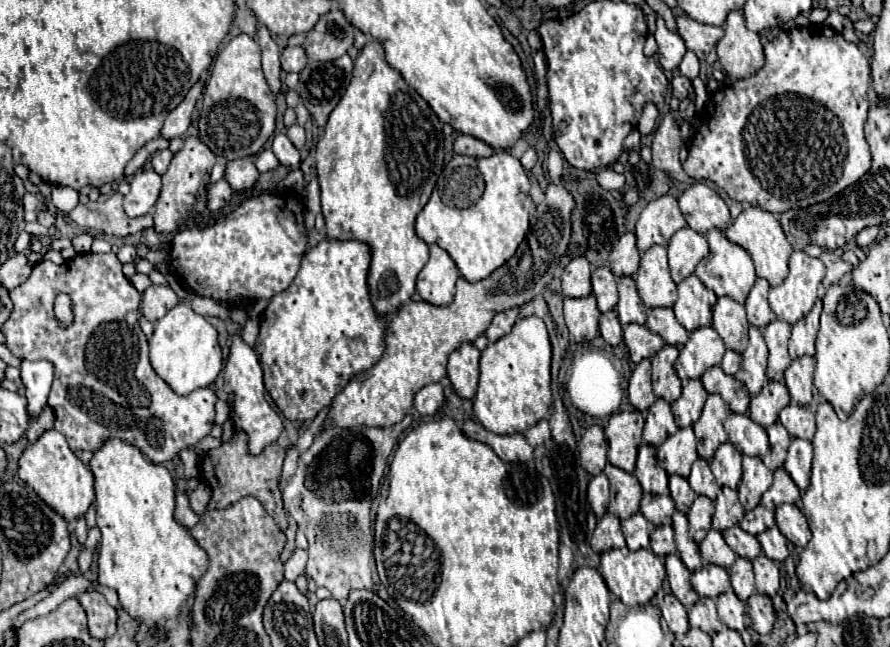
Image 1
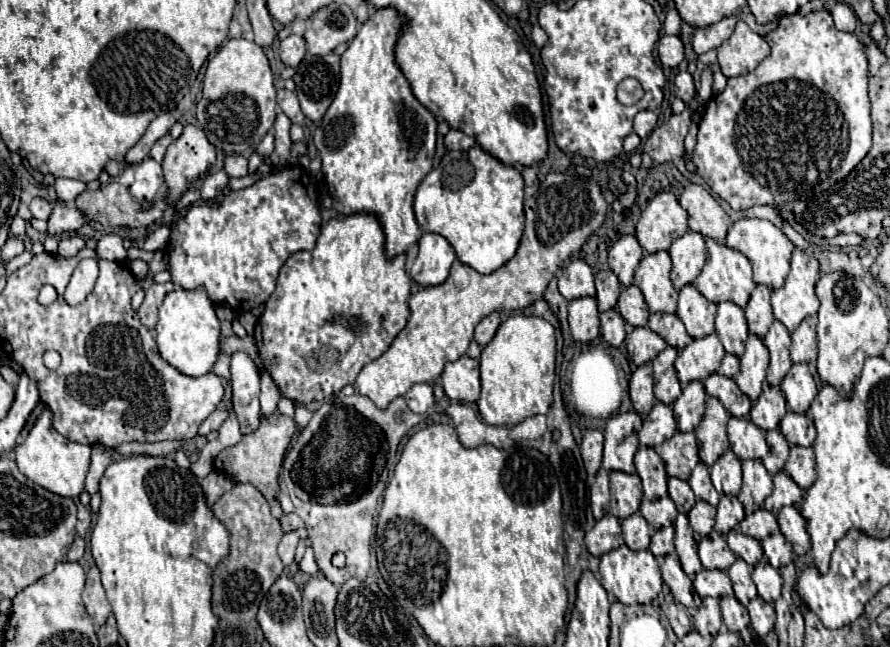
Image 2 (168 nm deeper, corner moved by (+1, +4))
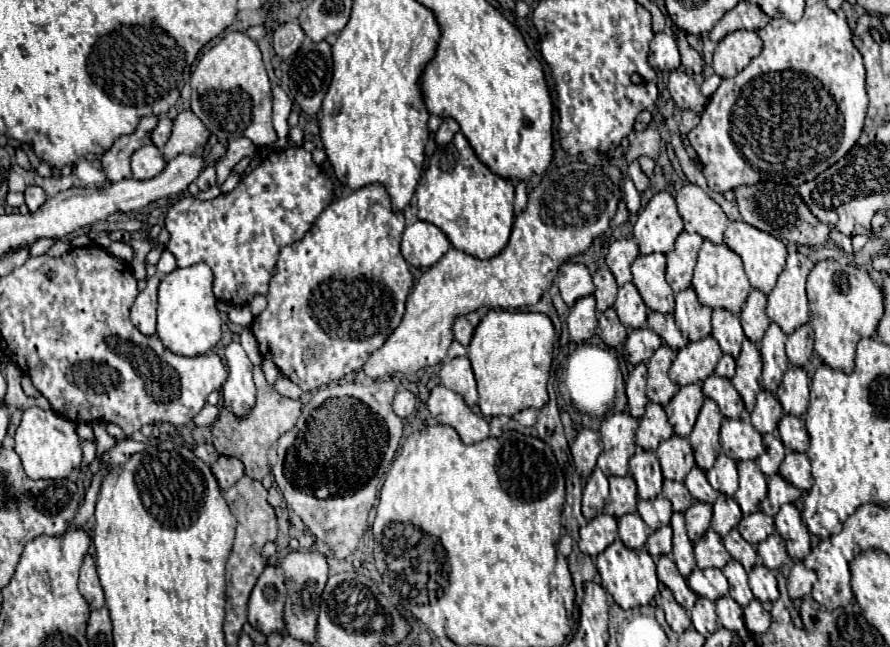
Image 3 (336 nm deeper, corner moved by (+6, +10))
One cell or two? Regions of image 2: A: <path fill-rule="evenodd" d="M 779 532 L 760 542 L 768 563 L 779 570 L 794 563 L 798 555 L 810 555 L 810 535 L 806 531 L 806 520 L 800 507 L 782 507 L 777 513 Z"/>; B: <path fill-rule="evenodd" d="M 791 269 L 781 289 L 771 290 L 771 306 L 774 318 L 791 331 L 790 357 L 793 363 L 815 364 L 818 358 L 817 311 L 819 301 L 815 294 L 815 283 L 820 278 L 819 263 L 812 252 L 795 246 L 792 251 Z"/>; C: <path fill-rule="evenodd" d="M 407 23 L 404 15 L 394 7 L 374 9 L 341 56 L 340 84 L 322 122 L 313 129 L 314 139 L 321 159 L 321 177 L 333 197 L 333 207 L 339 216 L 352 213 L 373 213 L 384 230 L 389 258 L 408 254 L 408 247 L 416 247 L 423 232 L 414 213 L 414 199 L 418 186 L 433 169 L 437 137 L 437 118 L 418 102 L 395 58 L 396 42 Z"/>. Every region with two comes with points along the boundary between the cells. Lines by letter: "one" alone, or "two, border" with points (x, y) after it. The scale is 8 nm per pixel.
A: two, border (779, 532), (790, 544), (794, 557)
B: two, border (816, 316), (808, 316), (791, 332)
C: one

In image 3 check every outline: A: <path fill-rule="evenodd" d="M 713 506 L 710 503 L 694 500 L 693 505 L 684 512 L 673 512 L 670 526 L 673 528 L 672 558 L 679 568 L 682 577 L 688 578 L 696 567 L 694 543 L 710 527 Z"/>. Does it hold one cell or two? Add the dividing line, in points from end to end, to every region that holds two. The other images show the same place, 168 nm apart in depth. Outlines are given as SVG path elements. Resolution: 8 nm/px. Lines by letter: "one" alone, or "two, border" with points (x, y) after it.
A: two, border (684, 512), (686, 533), (693, 544)

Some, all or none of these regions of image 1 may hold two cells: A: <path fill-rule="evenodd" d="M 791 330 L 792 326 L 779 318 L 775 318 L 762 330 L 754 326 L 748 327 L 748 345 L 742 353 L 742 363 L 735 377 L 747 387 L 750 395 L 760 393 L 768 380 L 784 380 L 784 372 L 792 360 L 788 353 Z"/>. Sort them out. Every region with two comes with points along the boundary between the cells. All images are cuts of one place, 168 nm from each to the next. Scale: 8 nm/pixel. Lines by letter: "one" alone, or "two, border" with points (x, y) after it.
A: two, border (762, 330), (761, 332), (768, 350), (765, 368), (765, 374), (768, 379)

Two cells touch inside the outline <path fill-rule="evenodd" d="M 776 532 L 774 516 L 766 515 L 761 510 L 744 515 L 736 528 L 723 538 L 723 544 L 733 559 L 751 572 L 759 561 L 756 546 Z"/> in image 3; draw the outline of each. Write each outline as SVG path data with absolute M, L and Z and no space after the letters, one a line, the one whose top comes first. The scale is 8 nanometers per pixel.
M761 510L756 513L750 513L750 515L744 515L736 529L739 530L745 541L757 546L758 543L776 532L774 516L766 515Z
M736 528L723 538L723 544L731 557L739 561L748 572L751 572L753 566L759 561L756 546L745 541Z

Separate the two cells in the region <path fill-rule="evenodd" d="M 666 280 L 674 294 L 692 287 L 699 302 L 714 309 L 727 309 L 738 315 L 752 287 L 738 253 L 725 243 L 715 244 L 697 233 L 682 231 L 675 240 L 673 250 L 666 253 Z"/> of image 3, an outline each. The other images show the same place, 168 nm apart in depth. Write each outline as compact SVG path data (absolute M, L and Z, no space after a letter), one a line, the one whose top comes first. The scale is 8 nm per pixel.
M682 231L675 240L673 250L666 253L666 280L674 294L692 287L699 248L703 241L703 237L697 233Z
M705 239L699 248L692 278L692 288L697 293L697 298L701 304L706 305L711 310L727 309L738 316L752 289L740 255L729 249L725 243L715 244L708 239Z

